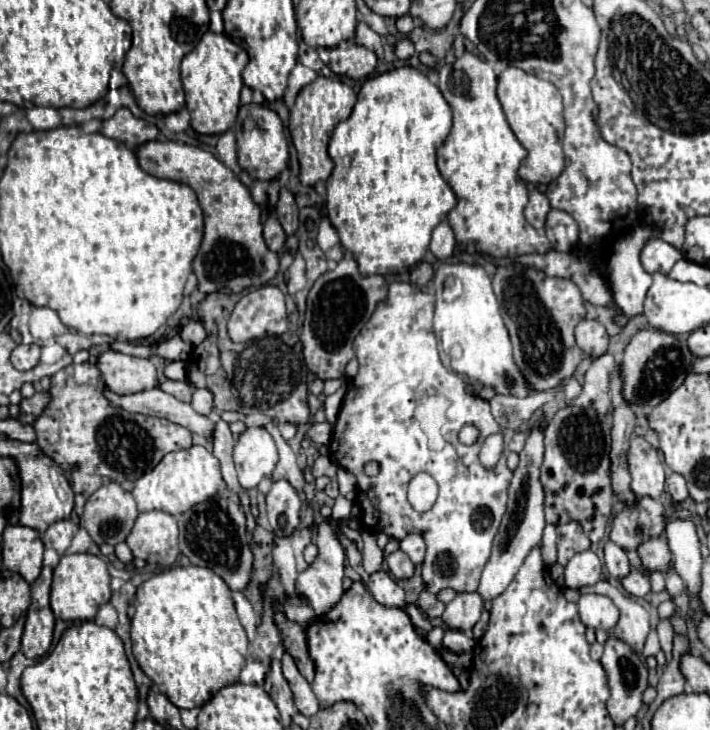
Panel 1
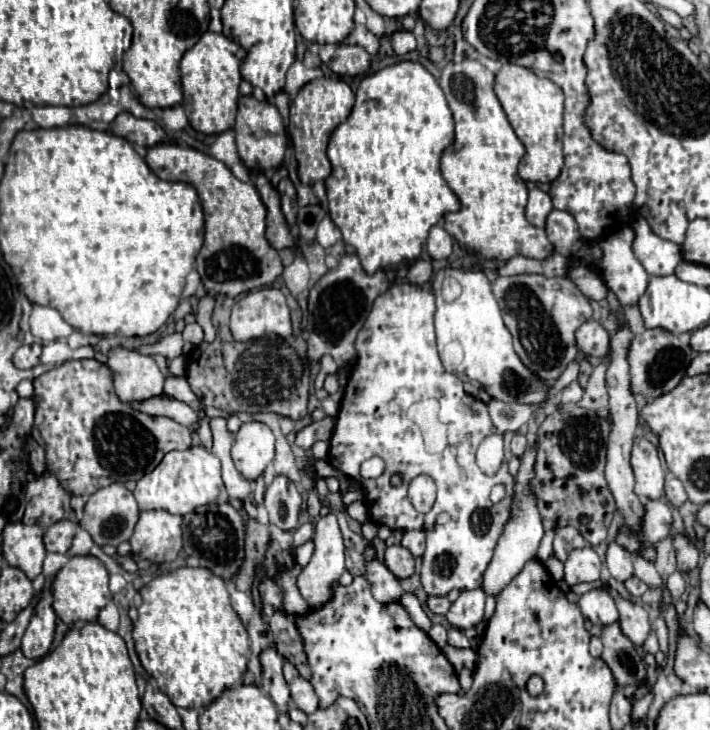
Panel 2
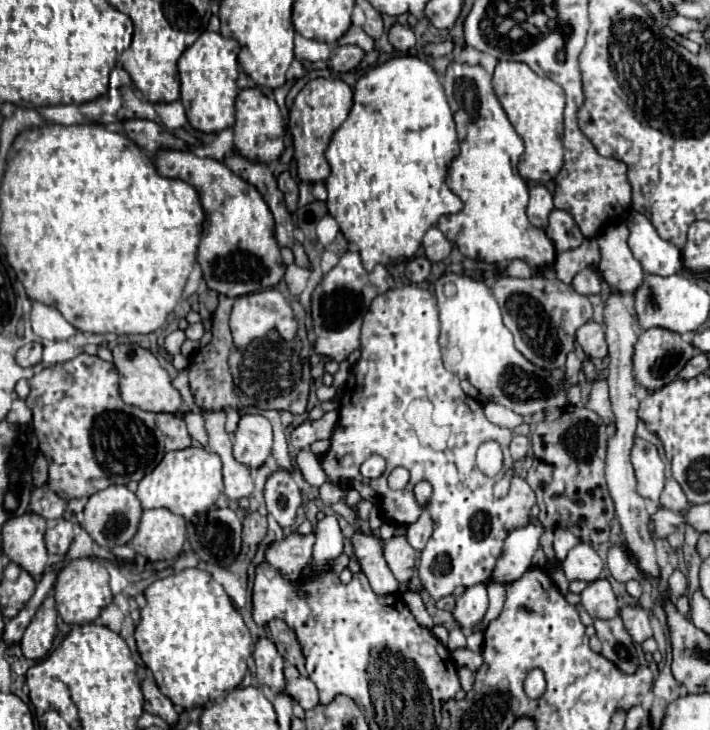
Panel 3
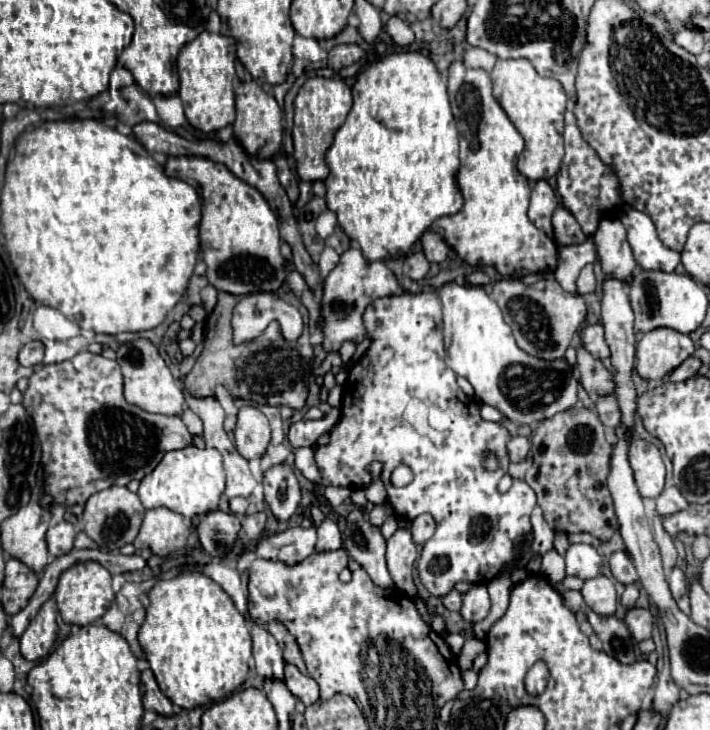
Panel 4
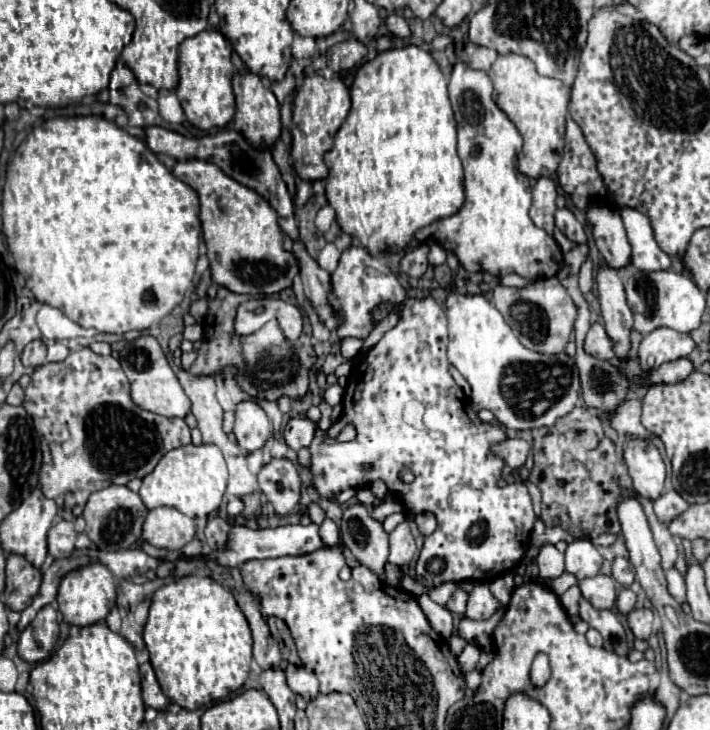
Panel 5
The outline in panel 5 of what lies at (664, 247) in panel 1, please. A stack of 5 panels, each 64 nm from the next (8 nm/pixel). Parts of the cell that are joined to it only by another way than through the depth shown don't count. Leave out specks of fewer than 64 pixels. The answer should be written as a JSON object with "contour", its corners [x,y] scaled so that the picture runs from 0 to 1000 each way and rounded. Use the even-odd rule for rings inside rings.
{"contour":[[[876,285],[873,296],[890,337],[890,362],[907,373],[941,370],[946,364],[946,353],[927,337],[915,301],[893,285]]]}

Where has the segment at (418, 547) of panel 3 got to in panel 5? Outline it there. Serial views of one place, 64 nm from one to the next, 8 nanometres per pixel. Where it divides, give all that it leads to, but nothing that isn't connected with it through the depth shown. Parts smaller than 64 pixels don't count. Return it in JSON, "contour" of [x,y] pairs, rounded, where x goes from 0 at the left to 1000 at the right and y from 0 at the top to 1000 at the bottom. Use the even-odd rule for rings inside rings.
{"contour":[[[606,701],[586,704],[586,707],[583,707],[583,715],[586,715],[589,729],[592,729],[594,734],[606,734],[606,732],[614,726],[614,710],[611,710],[611,704],[606,704]]]}

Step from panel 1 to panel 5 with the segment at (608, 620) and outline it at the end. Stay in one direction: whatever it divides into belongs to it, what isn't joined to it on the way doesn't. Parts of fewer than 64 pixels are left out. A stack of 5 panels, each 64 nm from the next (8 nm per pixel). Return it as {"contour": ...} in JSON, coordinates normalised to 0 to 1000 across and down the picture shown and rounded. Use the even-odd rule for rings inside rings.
{"contour":[[[842,786],[837,792],[825,792],[817,797],[820,816],[839,836],[862,836],[868,827],[868,803],[865,795],[854,786]]]}

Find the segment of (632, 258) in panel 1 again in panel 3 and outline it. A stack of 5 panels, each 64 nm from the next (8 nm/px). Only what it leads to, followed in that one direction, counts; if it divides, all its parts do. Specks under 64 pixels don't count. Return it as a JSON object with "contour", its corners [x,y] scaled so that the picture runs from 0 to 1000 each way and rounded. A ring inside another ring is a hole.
{"contour":[[[879,307],[859,310],[842,323],[845,337],[845,375],[865,400],[893,403],[904,392],[907,370],[885,340],[885,312]]]}

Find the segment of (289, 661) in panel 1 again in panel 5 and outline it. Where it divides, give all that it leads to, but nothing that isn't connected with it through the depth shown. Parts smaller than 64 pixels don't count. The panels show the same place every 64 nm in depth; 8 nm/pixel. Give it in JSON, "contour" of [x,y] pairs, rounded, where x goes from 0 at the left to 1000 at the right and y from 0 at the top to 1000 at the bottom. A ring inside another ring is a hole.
{"contour":[[[406,910],[400,915],[400,921],[403,921],[406,940],[414,951],[423,951],[431,962],[439,962],[448,953],[448,932],[439,921],[434,921],[428,915],[420,915],[414,910]]]}

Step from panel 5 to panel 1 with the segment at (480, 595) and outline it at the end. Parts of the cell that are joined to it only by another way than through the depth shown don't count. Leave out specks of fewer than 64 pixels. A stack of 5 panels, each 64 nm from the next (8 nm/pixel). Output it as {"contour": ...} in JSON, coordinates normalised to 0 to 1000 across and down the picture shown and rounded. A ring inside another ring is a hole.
{"contour":[[[651,811],[637,825],[628,827],[625,841],[620,844],[631,860],[639,863],[665,863],[668,855],[676,849],[682,822],[670,811]]]}

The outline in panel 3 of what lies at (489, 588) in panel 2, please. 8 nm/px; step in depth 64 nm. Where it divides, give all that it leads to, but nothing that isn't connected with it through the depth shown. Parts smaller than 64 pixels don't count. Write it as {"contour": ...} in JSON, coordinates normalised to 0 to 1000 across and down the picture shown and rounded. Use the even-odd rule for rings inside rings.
{"contour":[[[749,712],[744,721],[718,726],[687,797],[718,800],[730,795],[749,775],[749,764],[761,748],[761,734],[763,723],[755,721]]]}

